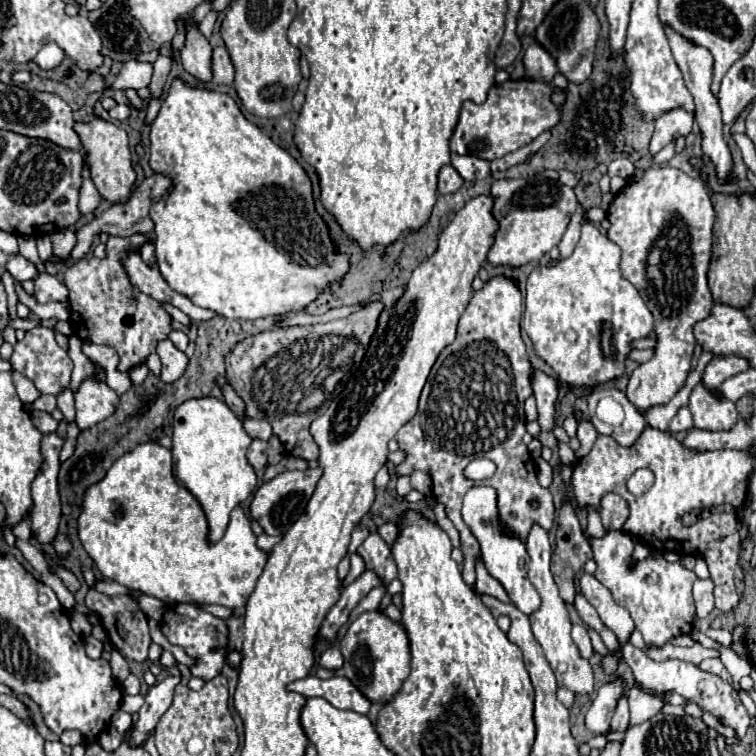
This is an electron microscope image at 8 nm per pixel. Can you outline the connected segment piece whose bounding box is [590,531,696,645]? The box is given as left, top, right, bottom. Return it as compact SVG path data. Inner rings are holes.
M608 531L602 539L592 539L590 545L594 551L594 561L598 565L596 579L606 585L618 605L626 607L636 623L636 629L642 629L642 637L650 645L664 645L680 633L690 633L694 623L694 599L692 585L696 575L684 569L678 561L668 563L666 559L648 557L636 567L630 567L630 557L634 549L634 537L624 535L624 531Z

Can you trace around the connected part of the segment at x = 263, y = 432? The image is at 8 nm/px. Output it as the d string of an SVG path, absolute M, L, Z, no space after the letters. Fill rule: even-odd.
M244 419L244 429L248 431L250 437L254 439L264 439L268 441L272 437L272 427L264 419Z

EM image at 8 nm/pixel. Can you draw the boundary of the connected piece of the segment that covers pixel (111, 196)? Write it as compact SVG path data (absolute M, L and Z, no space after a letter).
M96 115L88 123L76 121L74 131L78 133L78 137L82 141L84 161L90 169L90 179L94 181L100 195L104 199L108 199L110 203L120 203L120 199L128 199L128 191L132 191L132 187L134 187L136 173L132 169L132 161L130 161L126 131L122 127L110 123L110 121L104 121L100 117L96 117Z

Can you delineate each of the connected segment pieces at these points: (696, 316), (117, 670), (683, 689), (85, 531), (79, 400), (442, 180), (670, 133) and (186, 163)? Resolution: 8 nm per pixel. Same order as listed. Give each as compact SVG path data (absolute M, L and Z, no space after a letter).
M648 167L644 177L638 183L626 185L614 199L612 207L608 209L608 219L612 227L608 229L608 237L620 245L622 249L622 275L634 283L640 291L646 307L654 315L656 321L656 351L648 363L642 363L632 375L626 389L626 397L630 403L646 413L650 407L668 403L674 393L684 385L690 373L690 361L696 347L696 339L692 327L696 321L702 321L712 311L712 295L708 289L708 265L712 257L712 223L714 223L714 209L710 203L710 191L698 179L692 179L680 169L674 167Z
M113 649L109 663L114 677L118 682L123 683L131 673L126 658L117 649Z
M630 643L622 647L622 653L624 653L624 661L628 659L626 663L632 669L634 679L640 685L644 685L648 689L656 689L656 691L674 691L674 693L682 695L686 703L696 703L702 709L706 709L710 715L720 717L724 725L730 725L736 731L736 739L742 739L746 735L746 729L750 725L750 717L748 717L748 713L746 713L738 693L736 693L736 689L728 681L724 681L722 677L712 675L712 673L704 673L698 665L680 661L680 659L654 661L654 659L646 657L640 649L636 649Z
M144 443L144 445L138 445L134 451L122 455L106 473L106 477L92 485L86 495L84 495L84 509L82 509L82 515L78 517L78 535L80 535L80 541L86 549L86 553L92 557L92 561L96 563L96 567L100 569L100 573L106 577L106 579L112 579L128 589L138 589L146 595L152 595L160 601L164 601L166 605L178 605L178 603L190 603L190 605L206 605L206 603L214 603L214 605L224 605L224 607L230 607L230 609L236 609L236 607L242 607L246 605L250 593L254 591L254 585L264 569L264 563L268 561L268 553L258 549L256 547L256 535L252 533L250 529L250 519L246 517L244 509L242 507L236 507L232 511L232 517L230 517L230 523L228 523L228 529L224 533L224 537L218 541L218 543L210 543L208 541L208 521L206 521L206 515L200 507L200 503L196 501L196 497L176 481L174 477L174 471L172 471L172 453L164 447L160 447L158 443Z
M88 377L80 385L74 399L76 399L76 425L80 431L96 425L98 421L104 421L118 407L118 395L104 381L96 381L94 377Z
M444 165L440 169L440 175L438 175L438 193L446 195L446 193L454 193L462 187L462 177L460 173L452 167L452 165Z
M672 109L664 113L660 119L656 119L654 135L648 145L650 155L656 155L670 141L676 141L678 137L686 137L692 131L692 123L694 123L694 115L684 109Z
M174 79L166 99L162 101L158 117L154 119L150 129L150 167L154 169L154 173L170 177L174 185L160 201L152 203L150 207L150 219L154 221L156 263L166 283L176 293L186 295L194 305L216 311L218 315L228 319L258 319L258 317L282 315L288 311L300 311L300 307L306 307L308 303L312 303L312 299L316 299L316 291L320 291L324 283L332 283L340 279L344 271L348 271L348 255L336 253L336 247L328 235L328 227L314 209L312 185L306 171L288 151L278 147L268 135L264 135L254 123L250 123L228 93L218 93L204 87L192 87L182 79Z

